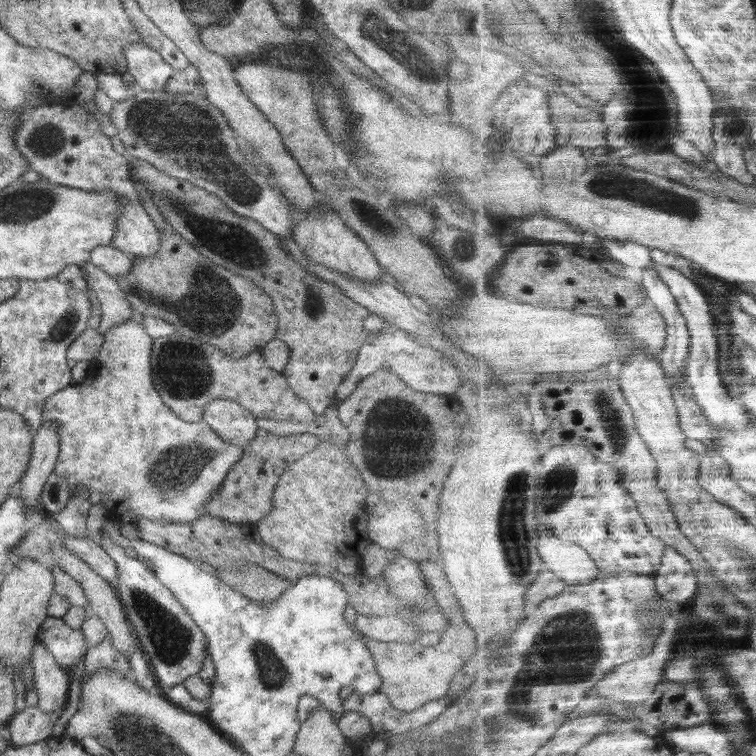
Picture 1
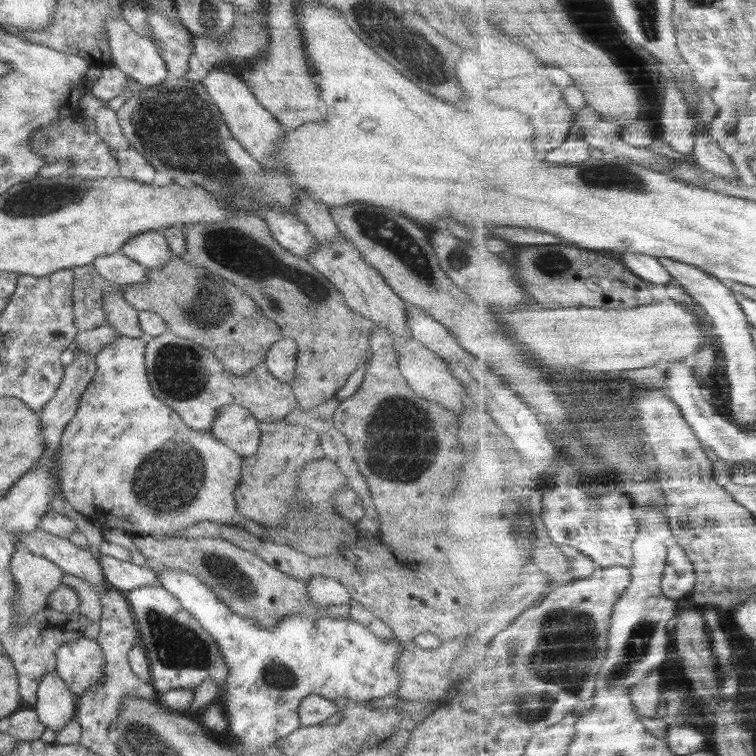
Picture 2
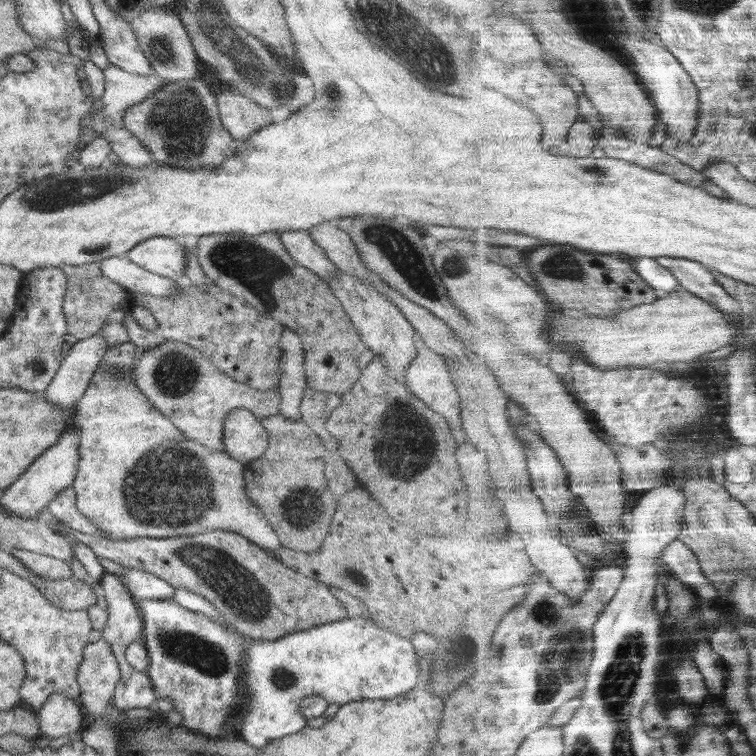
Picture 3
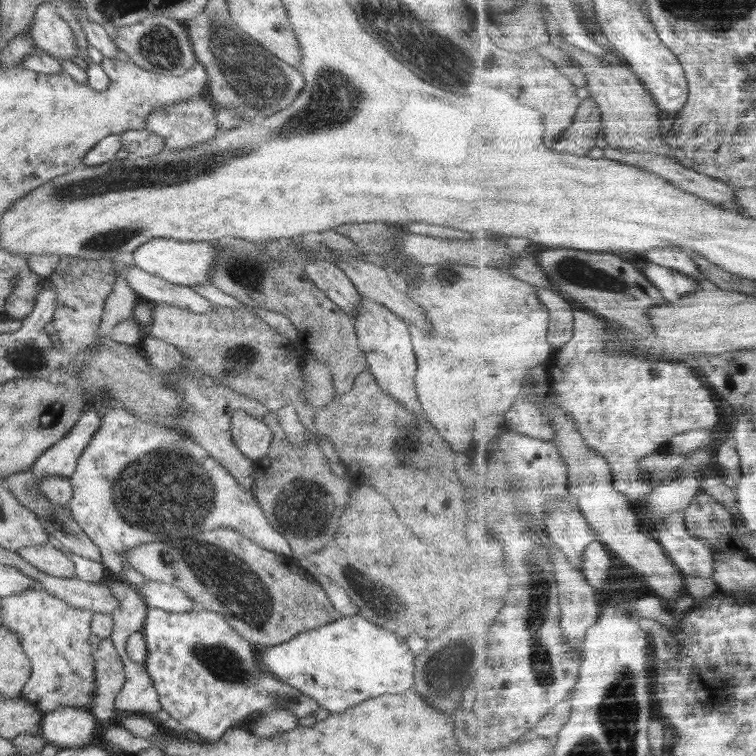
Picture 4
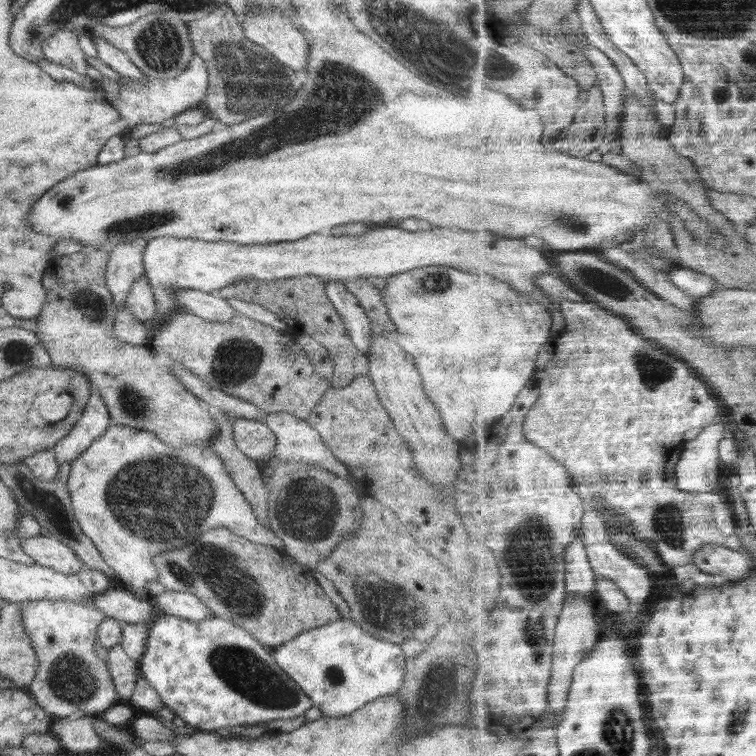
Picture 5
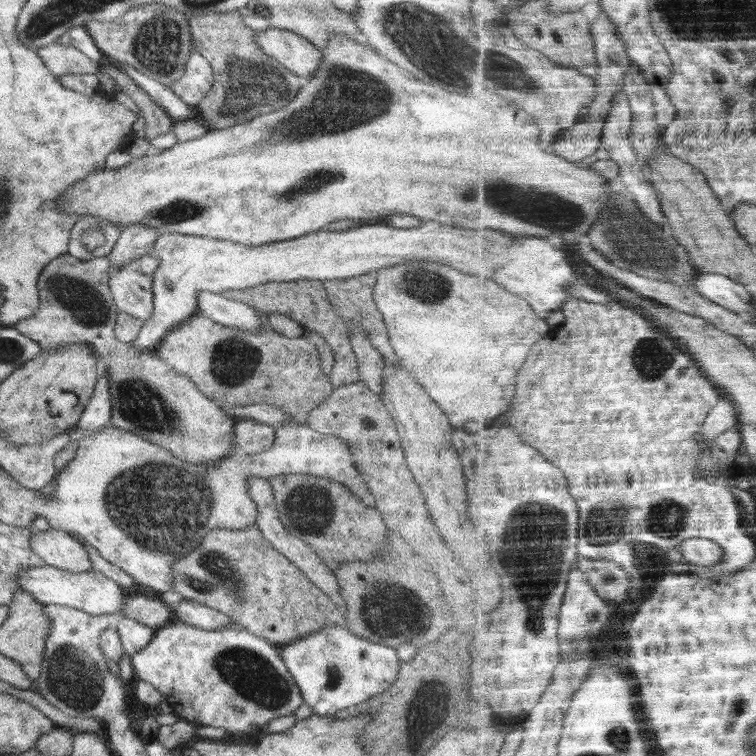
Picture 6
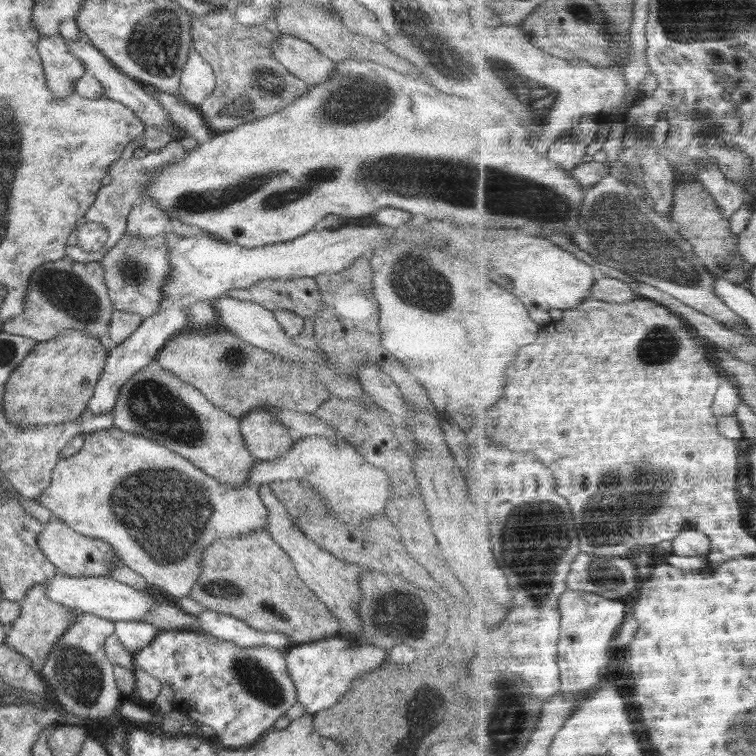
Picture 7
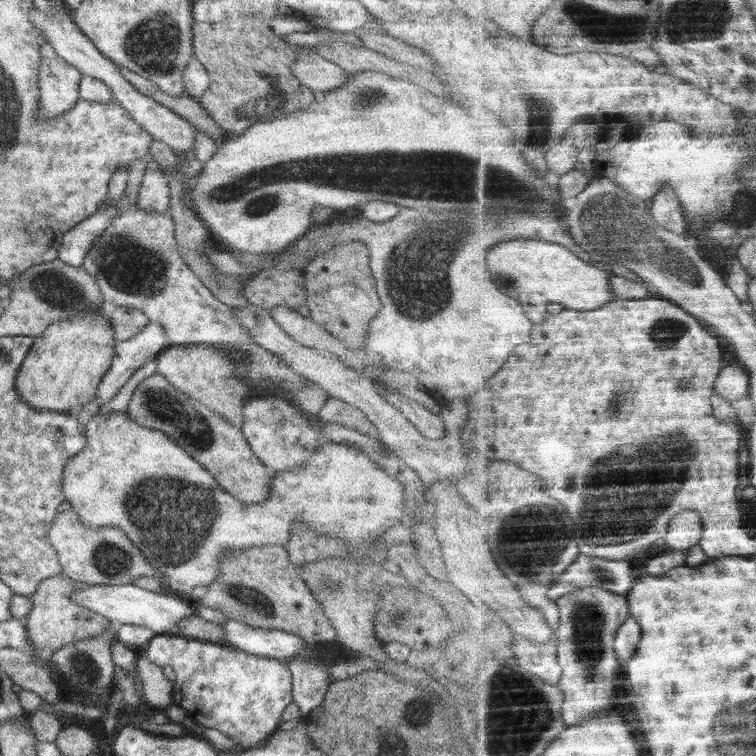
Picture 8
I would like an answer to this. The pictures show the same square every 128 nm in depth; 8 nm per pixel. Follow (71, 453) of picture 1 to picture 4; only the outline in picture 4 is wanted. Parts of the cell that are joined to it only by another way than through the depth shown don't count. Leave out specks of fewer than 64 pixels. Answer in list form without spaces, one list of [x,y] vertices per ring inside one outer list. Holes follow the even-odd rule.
[[[110,404],[102,416],[100,428],[92,434],[92,440],[82,450],[77,467],[69,478],[72,484],[72,501],[69,504],[72,517],[98,546],[100,562],[104,564],[108,575],[122,575],[124,568],[130,566],[124,557],[130,548],[150,542],[186,540],[222,527],[242,533],[266,550],[291,557],[288,541],[270,526],[257,500],[244,492],[236,478],[218,460],[187,435],[158,426],[160,424],[156,422],[140,422],[126,408]]]

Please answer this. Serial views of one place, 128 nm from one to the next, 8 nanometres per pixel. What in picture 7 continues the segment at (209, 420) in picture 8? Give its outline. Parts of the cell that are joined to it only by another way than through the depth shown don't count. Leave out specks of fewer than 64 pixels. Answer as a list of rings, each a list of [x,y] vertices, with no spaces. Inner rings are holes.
[[[154,362],[120,388],[113,408],[113,425],[156,441],[180,456],[186,454],[186,460],[220,484],[232,488],[246,486],[257,458],[246,449],[239,429],[240,418],[216,408],[197,388],[165,369]]]

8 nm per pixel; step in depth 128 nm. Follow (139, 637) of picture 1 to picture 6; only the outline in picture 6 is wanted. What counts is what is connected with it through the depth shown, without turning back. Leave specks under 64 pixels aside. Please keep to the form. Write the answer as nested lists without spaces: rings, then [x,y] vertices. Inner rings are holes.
[[[178,620],[170,622],[170,624],[164,624],[164,626],[155,629],[154,637],[143,650],[131,656],[131,662],[136,679],[146,681],[156,687],[156,690],[162,693],[164,700],[172,707],[172,711],[176,716],[200,727],[212,726],[212,728],[224,728],[229,735],[236,734],[236,736],[244,736],[244,734],[252,734],[254,730],[266,726],[271,720],[294,714],[296,709],[304,701],[299,686],[295,683],[294,677],[290,674],[290,671],[286,668],[284,659],[280,656],[279,648],[264,641],[261,637],[251,634],[251,632],[238,625],[228,626],[224,630],[204,630]]]

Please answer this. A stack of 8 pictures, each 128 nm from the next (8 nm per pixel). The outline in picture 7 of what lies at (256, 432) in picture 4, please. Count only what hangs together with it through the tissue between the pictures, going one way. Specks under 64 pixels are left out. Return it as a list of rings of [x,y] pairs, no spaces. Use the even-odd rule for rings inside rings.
[[[258,407],[246,413],[240,418],[239,429],[246,449],[259,460],[274,460],[297,442],[268,408]]]

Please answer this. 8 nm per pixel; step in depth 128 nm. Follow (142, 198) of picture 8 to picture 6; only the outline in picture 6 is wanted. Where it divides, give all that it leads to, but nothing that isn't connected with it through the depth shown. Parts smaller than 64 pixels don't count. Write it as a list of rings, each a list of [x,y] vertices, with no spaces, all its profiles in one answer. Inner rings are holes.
[[[143,224],[125,226],[118,241],[114,244],[112,252],[107,256],[110,260],[110,270],[120,267],[140,255],[150,253],[160,234],[161,232],[156,228],[149,228]]]

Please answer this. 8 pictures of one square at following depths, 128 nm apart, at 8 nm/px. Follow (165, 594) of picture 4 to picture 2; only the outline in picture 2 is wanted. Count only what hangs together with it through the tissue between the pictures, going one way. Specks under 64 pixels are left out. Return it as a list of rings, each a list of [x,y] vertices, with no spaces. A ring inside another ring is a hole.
[[[105,551],[96,557],[96,560],[98,560],[104,580],[108,586],[122,592],[159,586],[159,578],[148,567],[140,567],[132,563],[131,560],[116,559]]]

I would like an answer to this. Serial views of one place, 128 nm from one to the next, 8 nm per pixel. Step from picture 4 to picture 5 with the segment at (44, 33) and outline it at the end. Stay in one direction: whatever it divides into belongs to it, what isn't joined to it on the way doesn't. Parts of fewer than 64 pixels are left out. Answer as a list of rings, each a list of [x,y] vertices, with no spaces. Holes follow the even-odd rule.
[[[58,30],[42,42],[45,59],[60,66],[71,68],[78,73],[86,73],[88,62],[80,48],[75,31]]]

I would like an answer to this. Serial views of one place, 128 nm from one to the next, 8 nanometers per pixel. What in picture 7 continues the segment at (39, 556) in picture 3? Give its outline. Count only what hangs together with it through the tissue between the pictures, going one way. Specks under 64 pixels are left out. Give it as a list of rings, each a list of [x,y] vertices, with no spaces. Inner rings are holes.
[[[52,518],[44,524],[42,534],[38,536],[38,547],[62,575],[73,578],[110,577],[112,568],[121,564],[120,557],[114,553],[114,547],[110,543],[84,536],[58,518]]]

